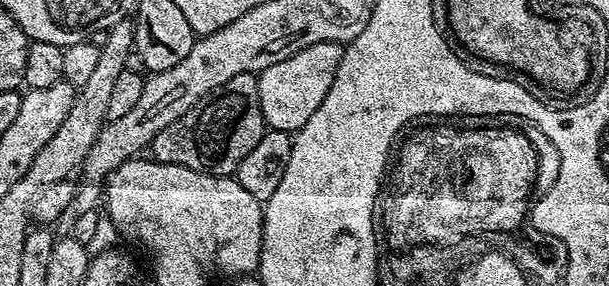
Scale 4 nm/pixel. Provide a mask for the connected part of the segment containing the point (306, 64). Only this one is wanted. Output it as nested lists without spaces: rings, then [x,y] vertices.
[[[316,42],[314,46],[304,46],[304,50],[292,54],[292,58],[284,58],[284,62],[276,62],[276,66],[268,66],[263,72],[257,73],[260,110],[273,131],[293,134],[304,126],[304,122],[308,122],[308,118],[312,118],[312,114],[316,114],[316,109],[320,102],[324,102],[332,86],[332,78],[336,78],[336,70],[340,70],[343,51],[343,45],[336,42]]]

